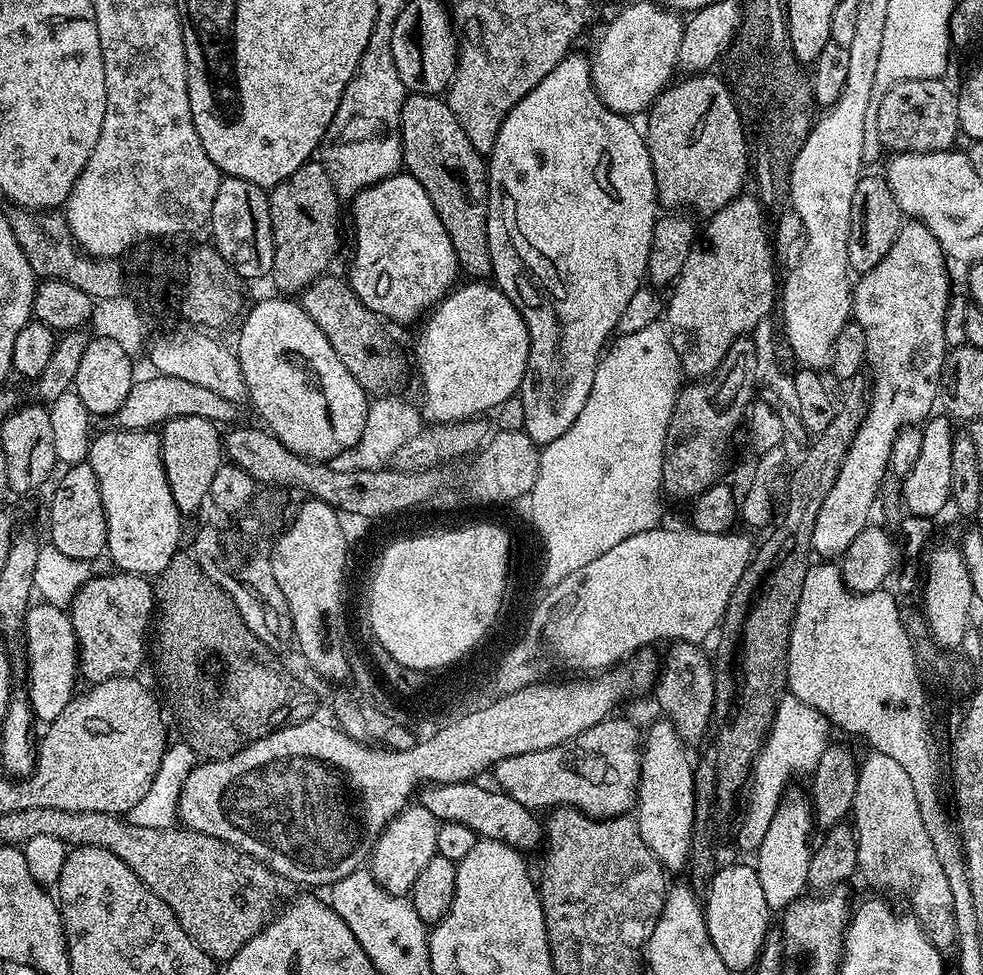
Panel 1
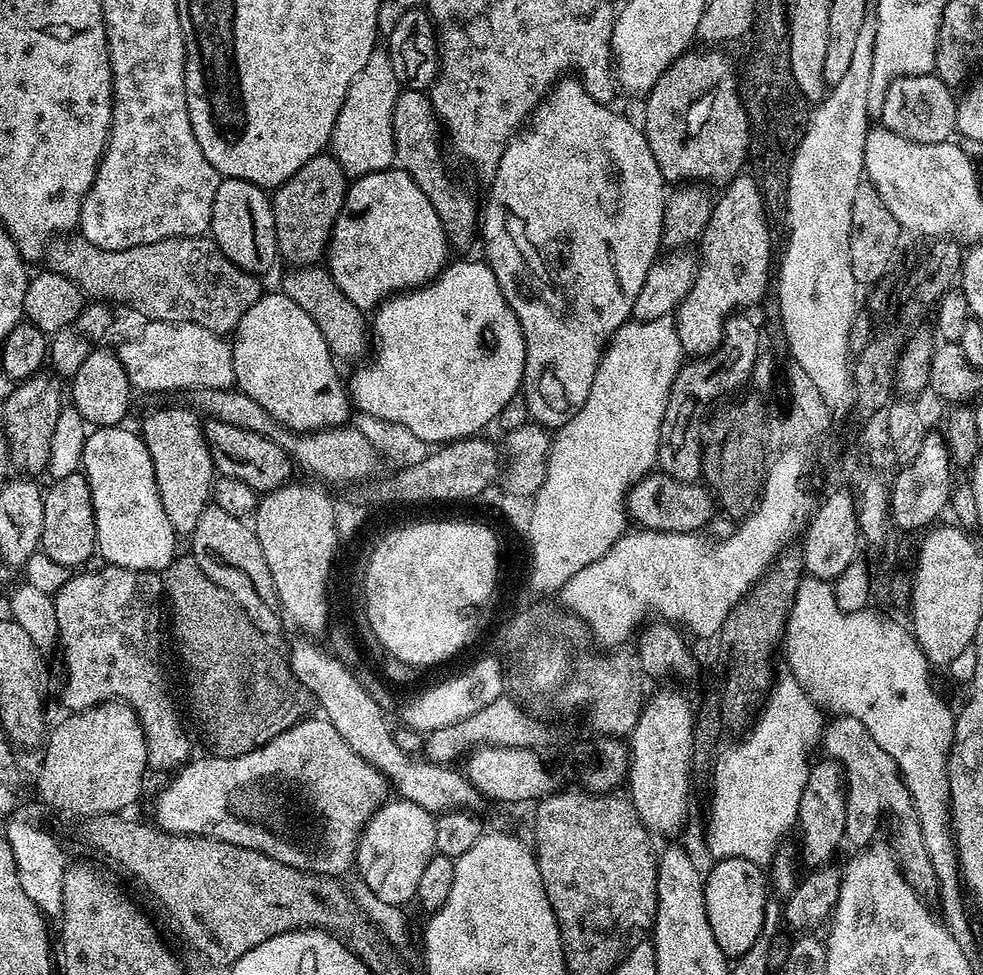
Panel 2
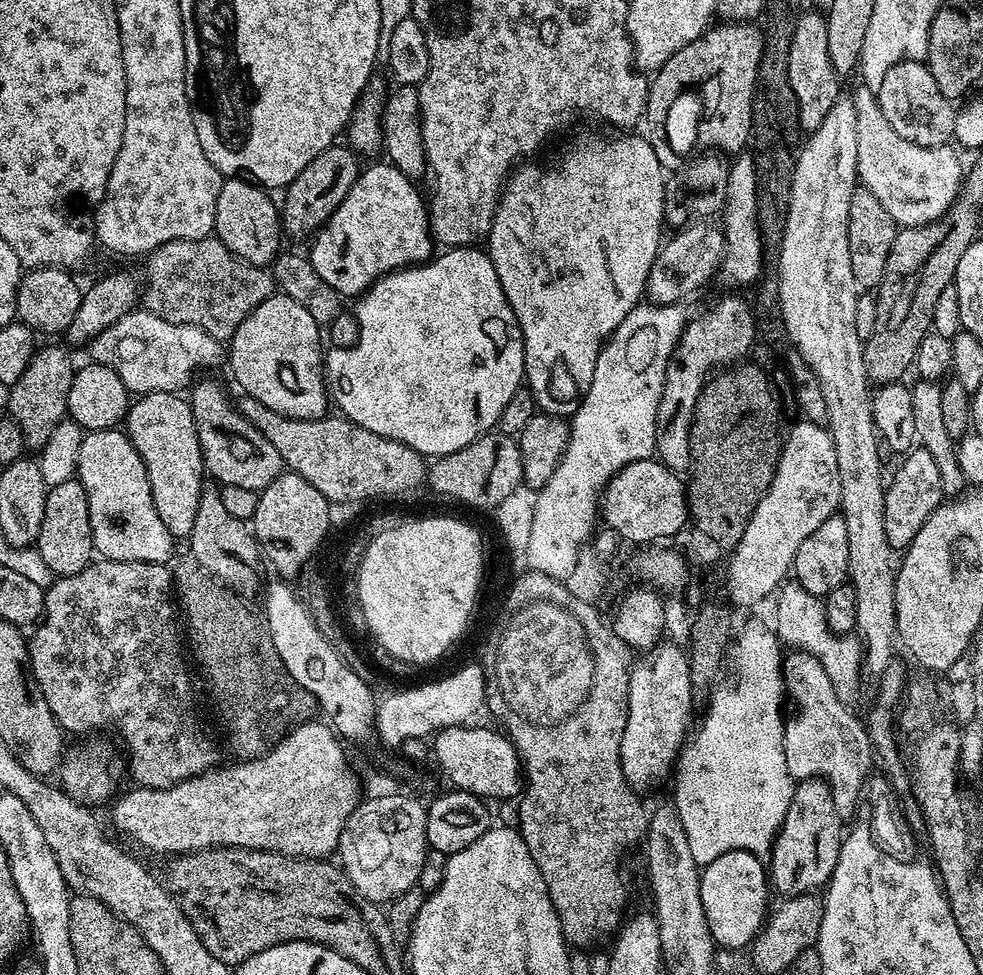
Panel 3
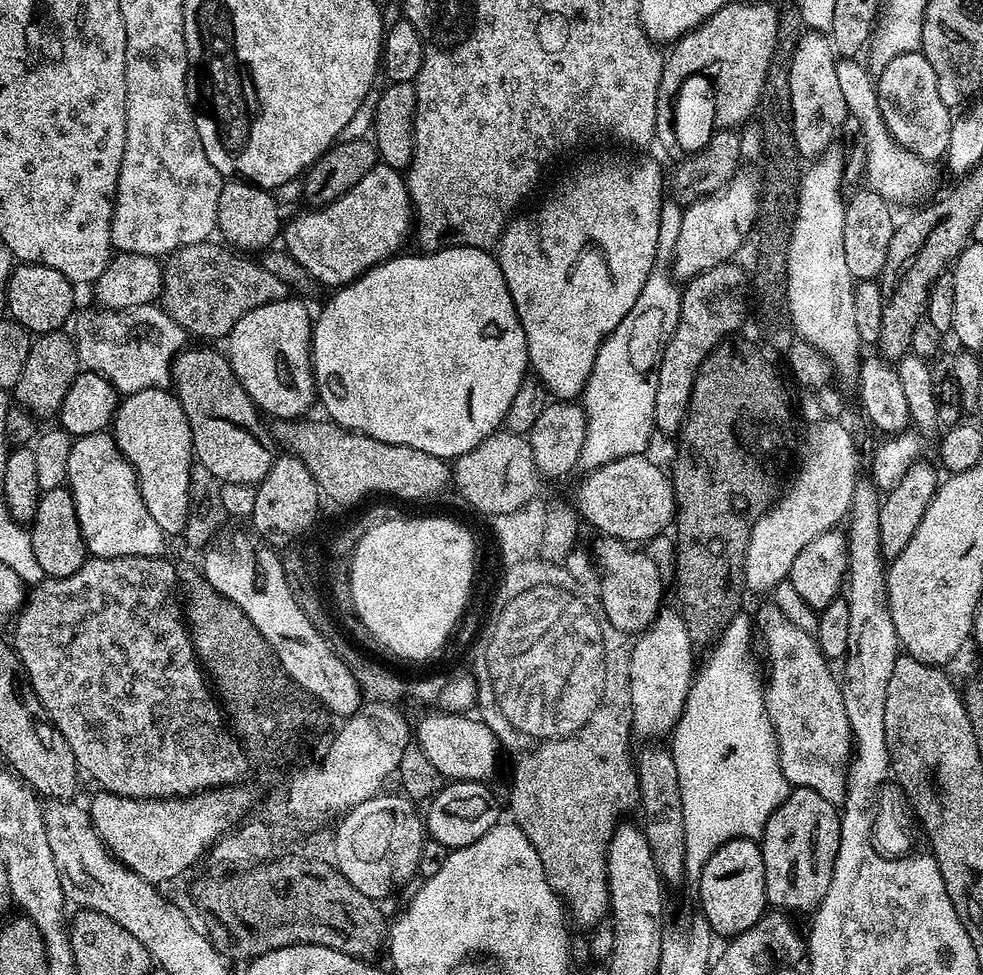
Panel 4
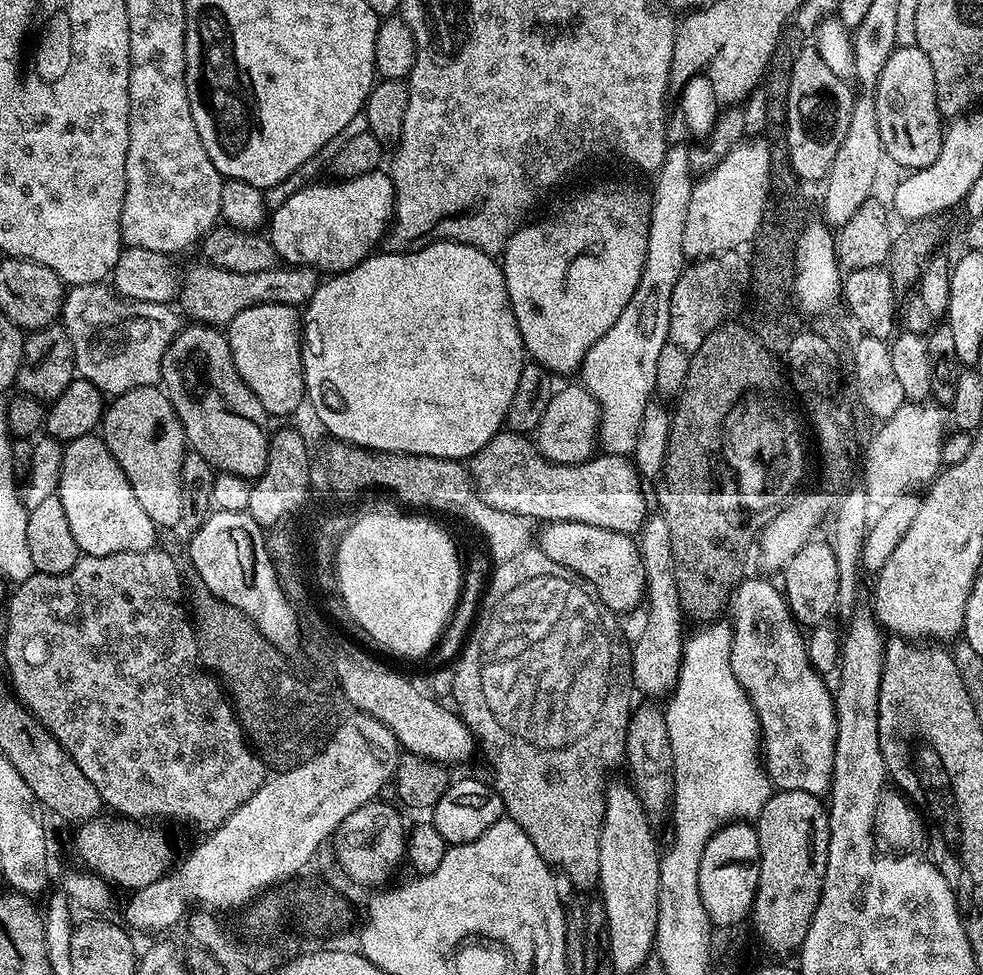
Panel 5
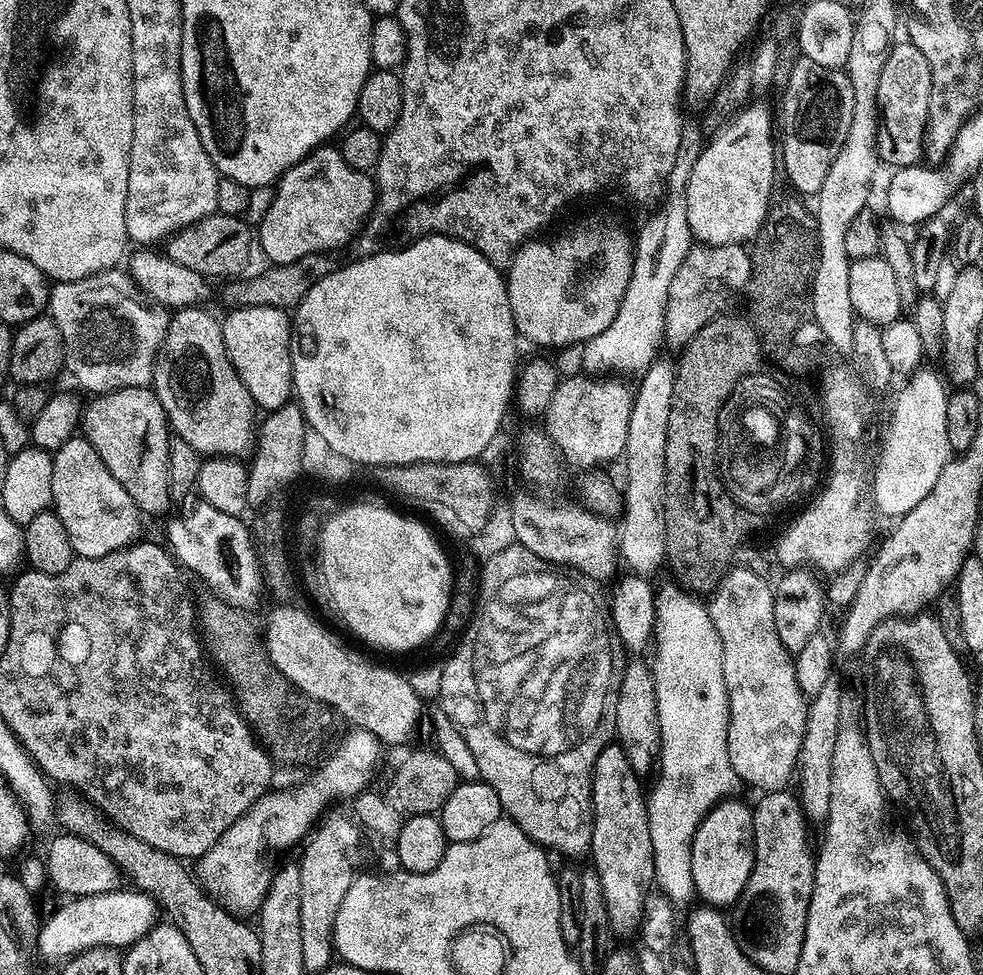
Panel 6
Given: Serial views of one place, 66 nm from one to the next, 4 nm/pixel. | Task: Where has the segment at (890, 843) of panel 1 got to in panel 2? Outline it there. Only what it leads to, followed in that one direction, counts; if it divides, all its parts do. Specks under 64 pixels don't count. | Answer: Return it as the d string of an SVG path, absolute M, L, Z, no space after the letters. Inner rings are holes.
M836 716L833 721L833 724L831 721L824 729L822 748L825 748L828 751L825 753L844 769L844 777L848 789L848 806L846 808L847 839L860 844L856 846L871 845L868 843L875 838L876 831L880 828L880 816L893 816L896 819L896 848L900 851L898 860L902 865L904 875L908 877L909 884L920 890L925 890L924 888L935 889L938 884L936 874L932 869L930 854L926 852L926 846L923 842L920 822L916 817L916 807L912 801L910 790L904 785L904 779L900 777L900 771L894 762L894 758L890 758L890 754L886 754L886 750L882 750L882 746L878 746L878 742L874 742L874 737L870 735L870 730L866 730L866 726L862 726L862 722L858 722L856 718Z

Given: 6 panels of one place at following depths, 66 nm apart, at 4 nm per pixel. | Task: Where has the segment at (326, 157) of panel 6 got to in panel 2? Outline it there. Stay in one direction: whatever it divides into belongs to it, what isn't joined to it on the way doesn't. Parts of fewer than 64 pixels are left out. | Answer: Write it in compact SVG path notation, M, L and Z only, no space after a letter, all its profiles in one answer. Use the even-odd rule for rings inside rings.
M399 166L381 172L357 176L349 183L344 194L344 205L332 227L332 239L328 242L326 267L338 282L338 290L365 310L375 309L391 296L431 284L449 263L450 245L442 222L430 206L430 198L422 194L422 186L410 178Z

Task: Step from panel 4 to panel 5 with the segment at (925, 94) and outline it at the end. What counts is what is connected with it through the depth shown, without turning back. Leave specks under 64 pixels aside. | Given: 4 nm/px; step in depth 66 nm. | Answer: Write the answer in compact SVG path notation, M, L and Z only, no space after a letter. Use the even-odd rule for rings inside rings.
M894 48L878 78L876 106L883 155L889 161L892 159L903 170L925 168L936 161L942 150L946 124L936 101L934 69L920 48Z

